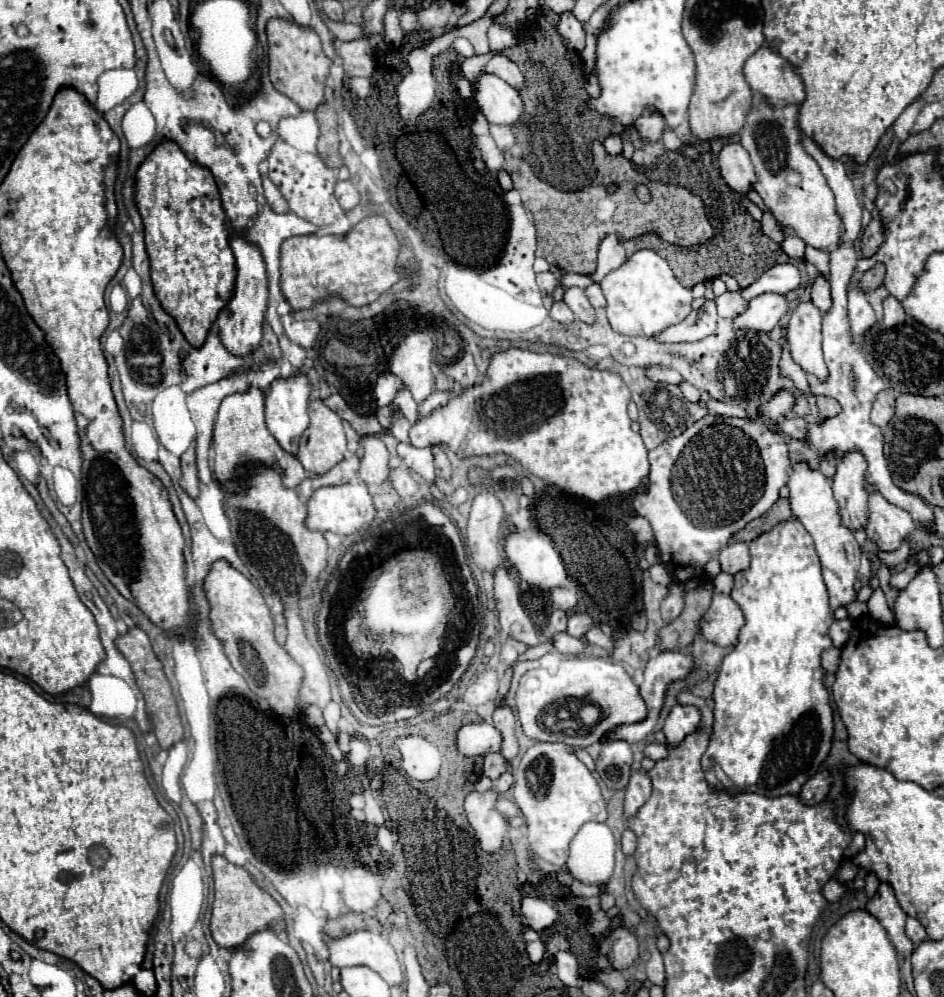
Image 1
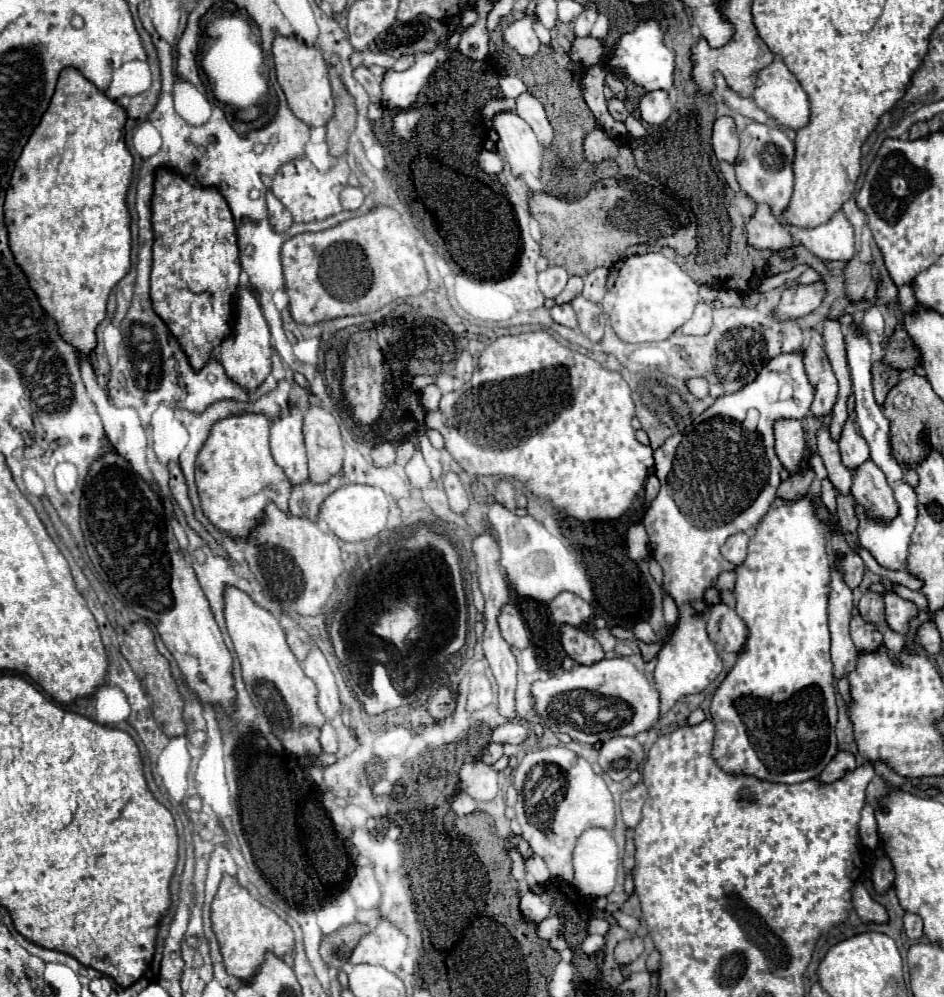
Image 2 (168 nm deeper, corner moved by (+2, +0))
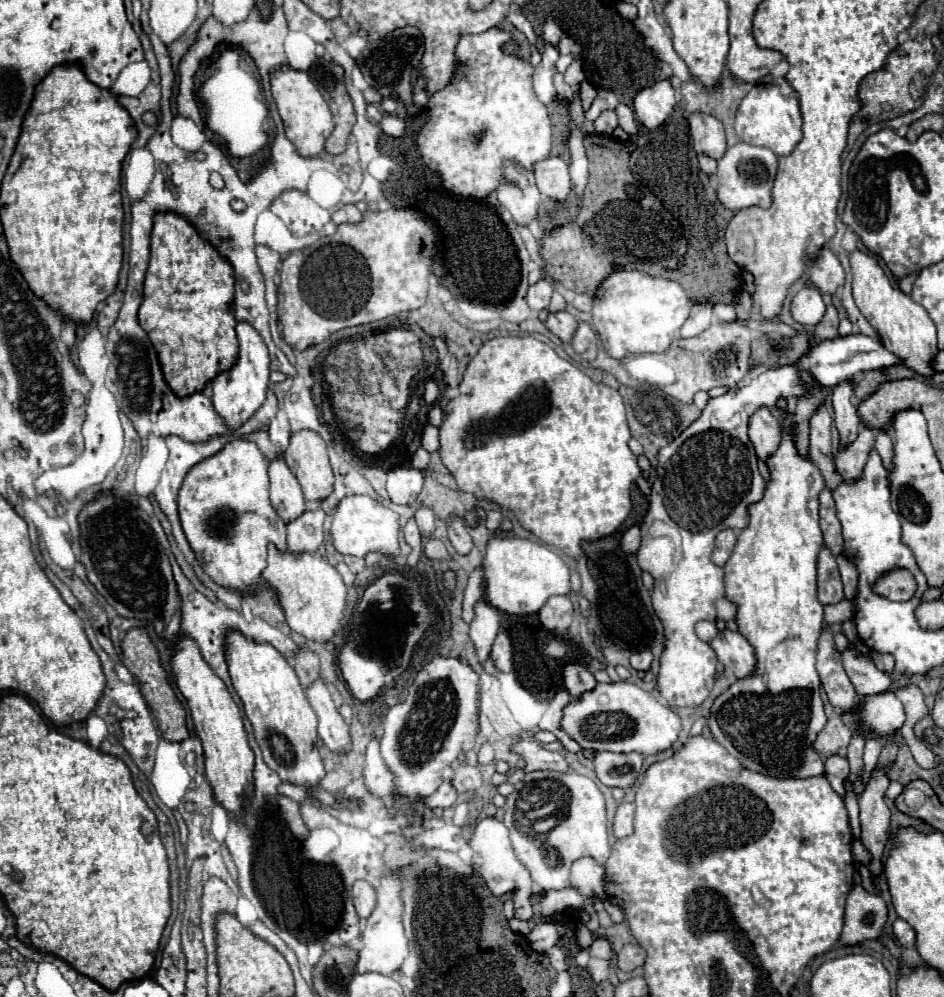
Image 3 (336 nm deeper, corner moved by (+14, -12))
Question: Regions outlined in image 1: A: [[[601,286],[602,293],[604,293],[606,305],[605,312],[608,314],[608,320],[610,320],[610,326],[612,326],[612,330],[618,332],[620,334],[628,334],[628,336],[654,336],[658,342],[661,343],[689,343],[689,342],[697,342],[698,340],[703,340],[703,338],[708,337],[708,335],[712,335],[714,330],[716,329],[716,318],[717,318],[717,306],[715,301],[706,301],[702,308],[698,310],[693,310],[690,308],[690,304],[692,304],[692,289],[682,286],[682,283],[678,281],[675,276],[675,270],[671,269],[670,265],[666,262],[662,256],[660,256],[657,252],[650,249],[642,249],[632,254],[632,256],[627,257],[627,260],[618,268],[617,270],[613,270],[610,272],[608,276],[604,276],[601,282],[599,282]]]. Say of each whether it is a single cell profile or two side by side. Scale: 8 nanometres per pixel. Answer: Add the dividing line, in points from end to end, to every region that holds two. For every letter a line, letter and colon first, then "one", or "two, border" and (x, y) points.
A: two, border (693, 311), (690, 311), (676, 323), (668, 325), (654, 336)

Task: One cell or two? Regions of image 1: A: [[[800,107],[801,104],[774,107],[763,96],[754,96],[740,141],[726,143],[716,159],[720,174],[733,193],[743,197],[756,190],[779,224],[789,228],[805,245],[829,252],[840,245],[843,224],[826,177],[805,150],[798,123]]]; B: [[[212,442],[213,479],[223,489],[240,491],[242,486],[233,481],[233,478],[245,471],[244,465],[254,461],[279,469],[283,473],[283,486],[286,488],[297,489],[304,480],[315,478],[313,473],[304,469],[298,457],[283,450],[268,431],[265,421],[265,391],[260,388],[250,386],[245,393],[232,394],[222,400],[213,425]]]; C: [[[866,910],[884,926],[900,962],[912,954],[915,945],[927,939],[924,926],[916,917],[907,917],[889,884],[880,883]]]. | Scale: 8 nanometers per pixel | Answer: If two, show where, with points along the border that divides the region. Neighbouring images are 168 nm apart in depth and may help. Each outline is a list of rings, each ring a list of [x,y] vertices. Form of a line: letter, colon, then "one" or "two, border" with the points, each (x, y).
A: two, border (739, 142), (749, 155), (754, 168), (756, 178), (753, 188)
B: one
C: two, border (907, 917), (904, 924), (905, 934), (915, 944)

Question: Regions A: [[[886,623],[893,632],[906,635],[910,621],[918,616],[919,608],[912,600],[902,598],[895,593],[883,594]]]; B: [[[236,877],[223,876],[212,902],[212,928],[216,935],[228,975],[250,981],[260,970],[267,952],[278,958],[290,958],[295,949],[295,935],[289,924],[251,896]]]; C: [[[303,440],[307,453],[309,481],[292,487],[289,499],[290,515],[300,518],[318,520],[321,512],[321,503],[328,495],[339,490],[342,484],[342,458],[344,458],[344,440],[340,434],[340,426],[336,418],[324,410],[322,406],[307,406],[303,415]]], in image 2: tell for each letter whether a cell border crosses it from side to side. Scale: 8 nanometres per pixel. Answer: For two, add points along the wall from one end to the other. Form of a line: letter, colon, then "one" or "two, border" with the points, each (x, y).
A: one
B: one
C: two, border (337, 474), (332, 475), (323, 482), (309, 481)

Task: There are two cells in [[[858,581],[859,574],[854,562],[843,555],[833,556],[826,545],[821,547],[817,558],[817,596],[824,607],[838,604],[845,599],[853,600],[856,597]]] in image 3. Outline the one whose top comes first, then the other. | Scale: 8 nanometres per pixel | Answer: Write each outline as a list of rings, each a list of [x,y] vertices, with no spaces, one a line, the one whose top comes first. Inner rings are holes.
[[[823,545],[817,558],[817,596],[824,607],[845,600],[843,583],[836,557]]]
[[[837,556],[836,562],[838,563],[838,569],[840,569],[845,599],[853,600],[857,593],[858,570],[854,562],[848,560],[846,556]]]

